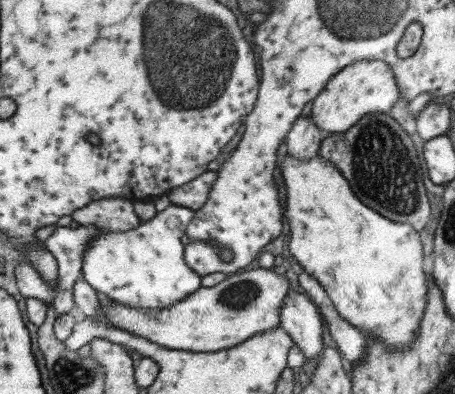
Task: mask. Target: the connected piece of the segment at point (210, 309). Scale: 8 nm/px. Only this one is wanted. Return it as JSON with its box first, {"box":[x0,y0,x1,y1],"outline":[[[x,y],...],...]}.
{"box":[92,268,287,353],"outline":[[[257,268],[226,276],[219,284],[205,288],[200,286],[179,302],[160,308],[129,308],[112,302],[109,309],[100,308],[92,319],[115,326],[117,330],[146,338],[169,350],[189,350],[195,353],[217,352],[237,346],[254,334],[275,329],[279,323],[279,310],[287,296],[287,278],[271,269]]]}

